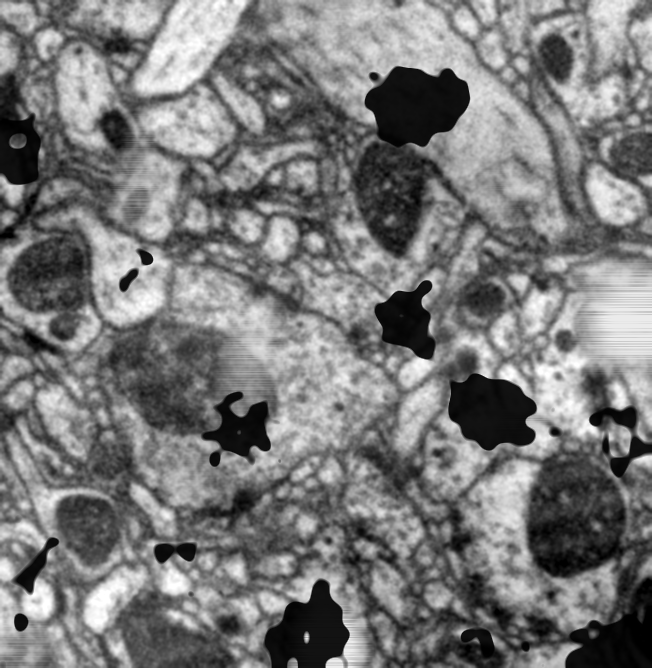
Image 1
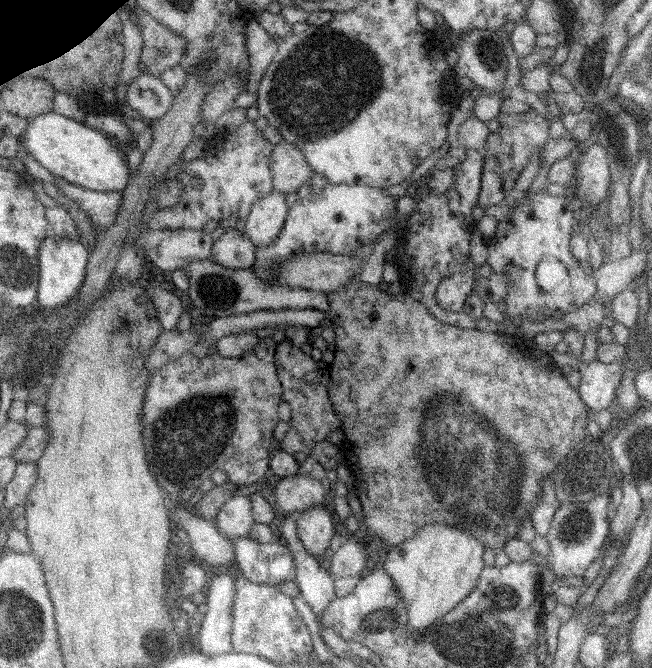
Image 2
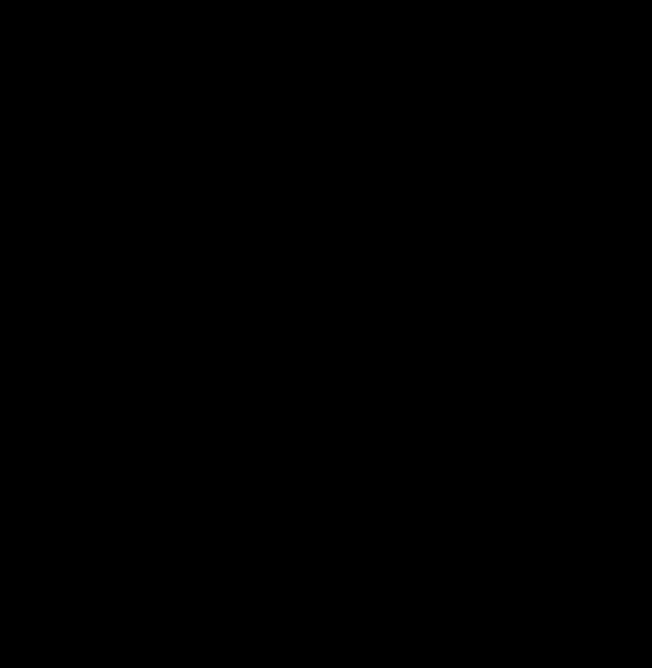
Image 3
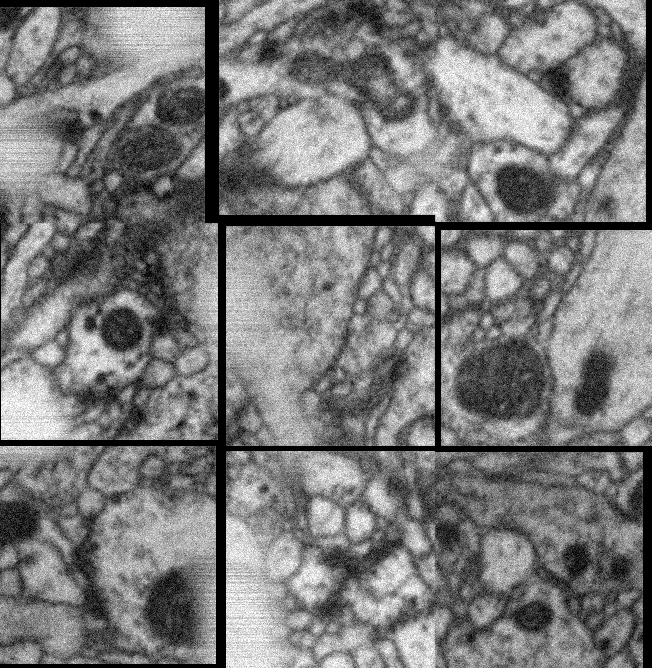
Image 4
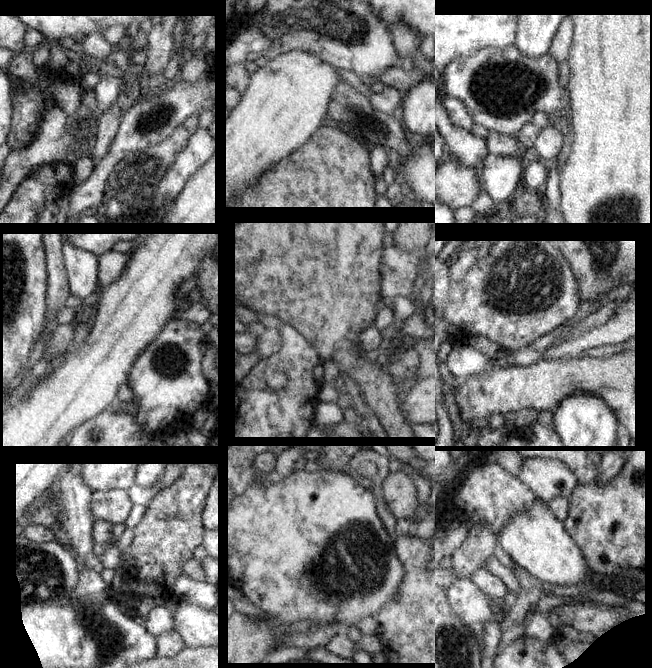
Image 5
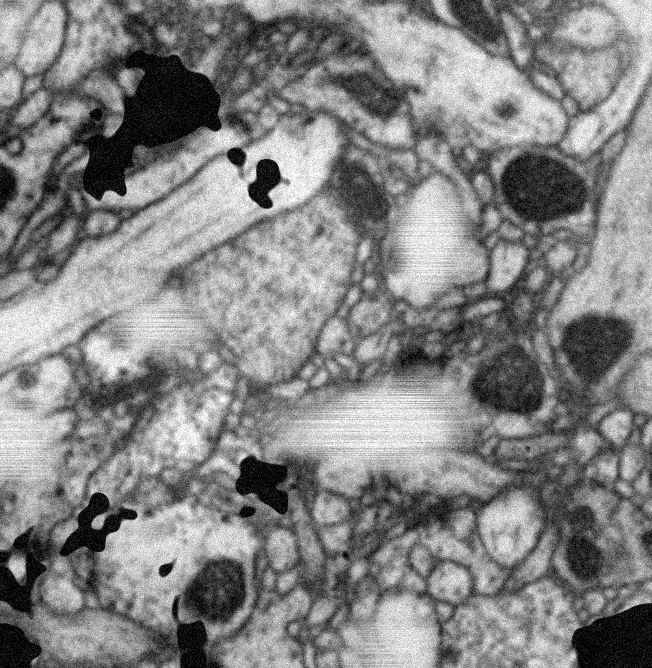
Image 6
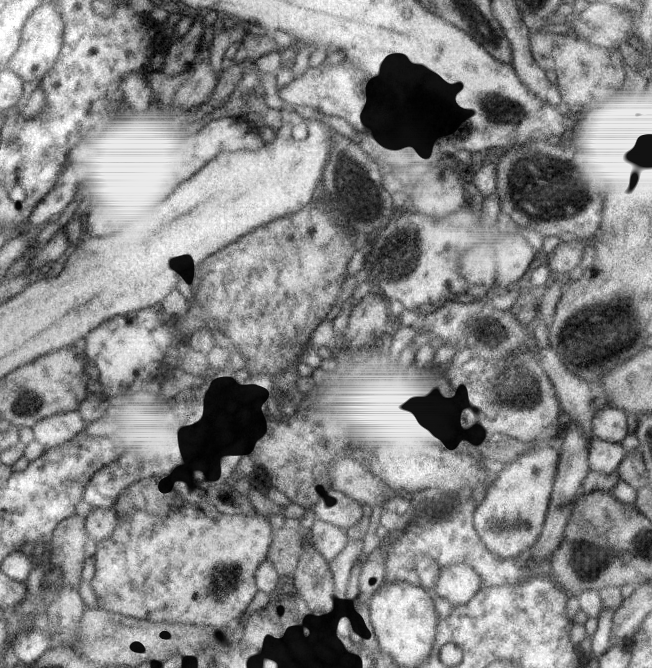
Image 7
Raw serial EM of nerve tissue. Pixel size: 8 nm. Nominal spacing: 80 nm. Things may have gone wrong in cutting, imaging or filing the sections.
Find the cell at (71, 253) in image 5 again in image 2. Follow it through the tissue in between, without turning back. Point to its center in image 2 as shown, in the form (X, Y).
(599, 382)

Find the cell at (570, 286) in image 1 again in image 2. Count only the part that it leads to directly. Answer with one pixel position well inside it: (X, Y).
(101, 208)

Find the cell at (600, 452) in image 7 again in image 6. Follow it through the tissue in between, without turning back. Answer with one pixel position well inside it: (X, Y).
(604, 470)

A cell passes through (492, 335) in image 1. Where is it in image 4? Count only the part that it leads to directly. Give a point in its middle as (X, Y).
(361, 522)

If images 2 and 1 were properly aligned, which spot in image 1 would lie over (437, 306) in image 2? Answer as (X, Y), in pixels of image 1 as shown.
(333, 458)

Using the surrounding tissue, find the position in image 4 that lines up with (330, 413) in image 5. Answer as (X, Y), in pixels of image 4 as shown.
(242, 457)

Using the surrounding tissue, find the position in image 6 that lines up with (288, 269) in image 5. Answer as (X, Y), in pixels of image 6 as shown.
(243, 302)

